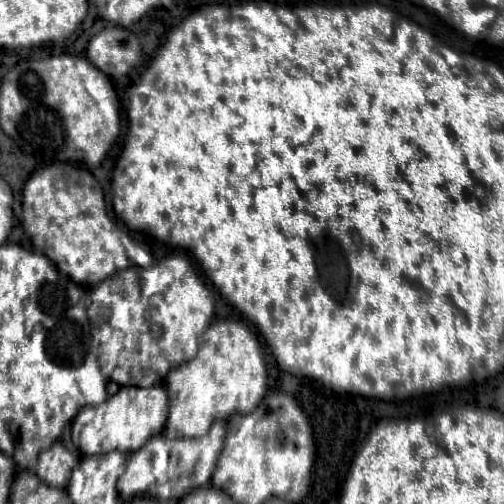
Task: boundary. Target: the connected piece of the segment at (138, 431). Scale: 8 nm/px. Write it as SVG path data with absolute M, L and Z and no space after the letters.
M123 386L101 406L86 406L80 410L72 423L71 437L83 455L107 454L113 450L135 452L151 436L161 434L167 420L167 392L163 386L137 388Z

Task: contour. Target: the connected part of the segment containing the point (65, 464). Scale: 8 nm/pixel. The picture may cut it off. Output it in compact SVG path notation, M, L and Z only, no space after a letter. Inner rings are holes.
M55 442L51 448L39 454L39 460L35 464L35 474L47 486L65 488L69 484L71 472L77 462L79 460L61 442Z

